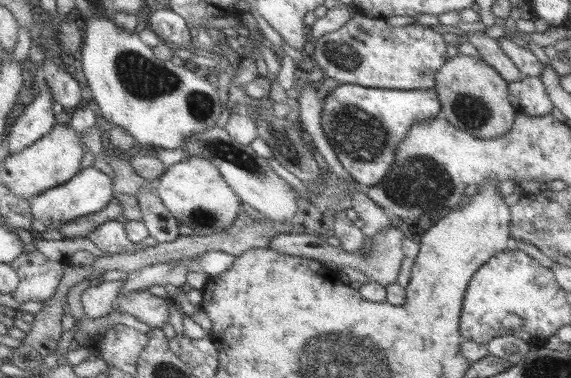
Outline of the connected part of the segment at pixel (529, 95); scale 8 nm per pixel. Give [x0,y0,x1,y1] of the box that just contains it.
[509,76,554,117]

